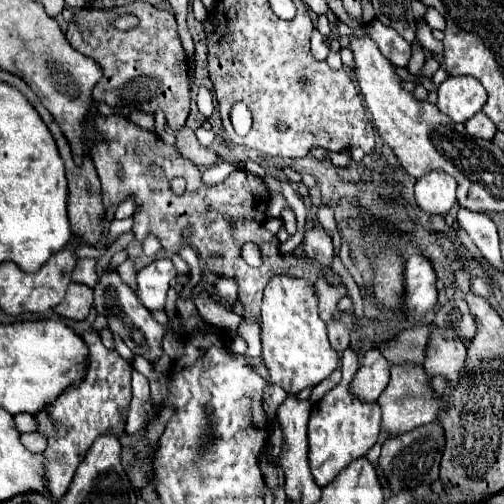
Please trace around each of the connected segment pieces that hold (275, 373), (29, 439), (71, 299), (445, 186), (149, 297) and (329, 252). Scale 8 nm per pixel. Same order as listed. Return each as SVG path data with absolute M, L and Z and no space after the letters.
M275 276L265 290L261 306L261 340L263 364L269 370L271 382L279 384L289 394L299 394L303 388L317 386L337 368L337 352L327 340L325 322L317 312L313 284L301 278Z
M31 432L31 434L21 434L21 442L31 450L31 452L43 452L47 446L47 438L41 432Z
M69 284L67 294L59 306L55 306L55 314L71 320L85 320L93 306L93 290L83 284Z
M433 170L417 180L415 200L429 214L447 214L455 204L455 186L455 178L443 170Z
M157 258L137 274L139 300L147 310L163 310L169 282L177 276L177 270L169 258Z
M323 228L307 230L307 232L305 232L305 238L303 238L303 246L305 246L305 252L309 254L309 258L317 260L317 262L323 264L325 268L331 266L335 254L337 254L331 236L329 236Z

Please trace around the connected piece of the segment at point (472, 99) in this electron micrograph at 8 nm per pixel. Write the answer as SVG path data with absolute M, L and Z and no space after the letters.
M449 76L437 88L437 108L453 122L467 122L487 102L487 92L477 78Z

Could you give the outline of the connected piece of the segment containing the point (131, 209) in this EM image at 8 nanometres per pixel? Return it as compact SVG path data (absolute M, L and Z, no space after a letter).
M128 198L117 207L114 219L122 220L125 218L129 218L134 214L134 212L135 212L134 201L132 198Z

